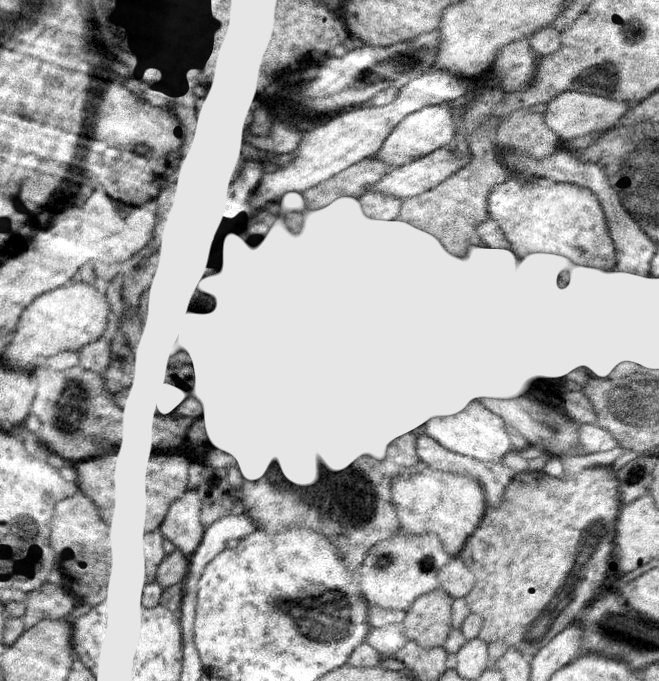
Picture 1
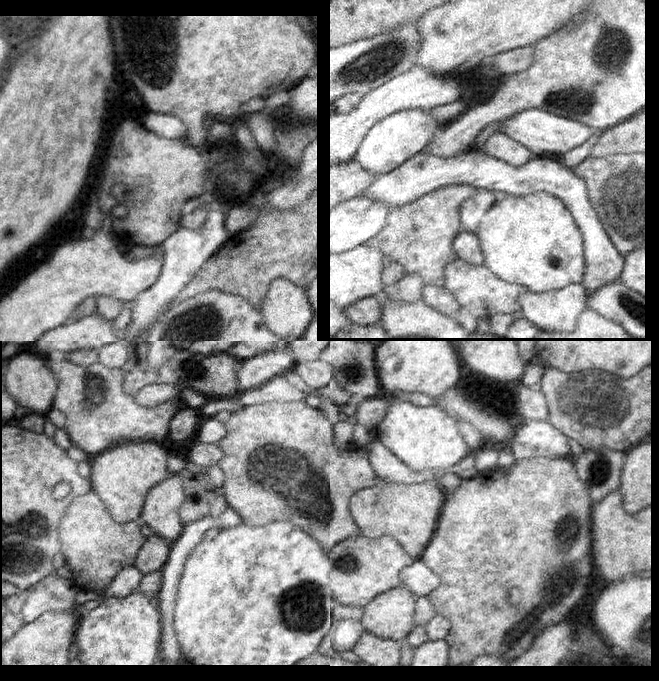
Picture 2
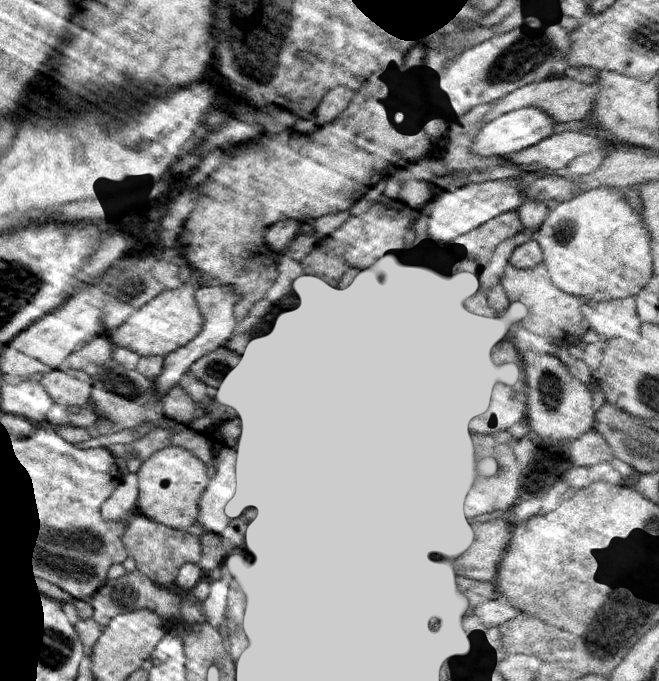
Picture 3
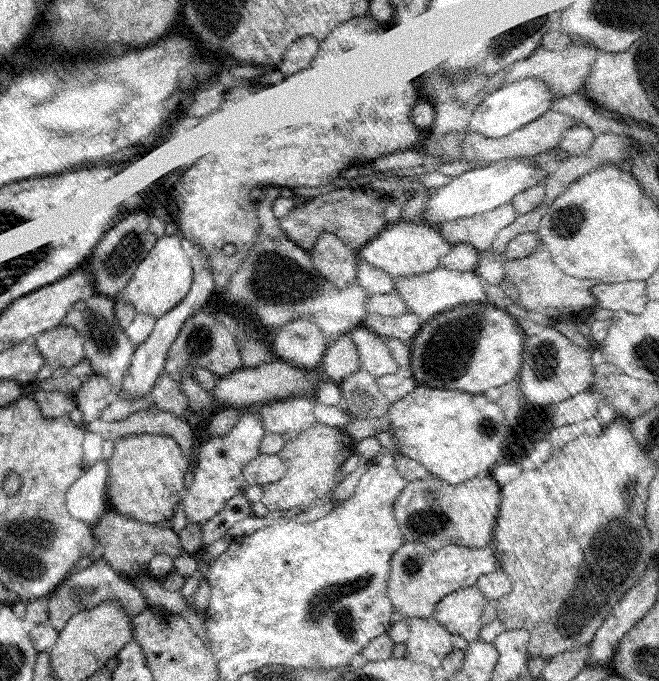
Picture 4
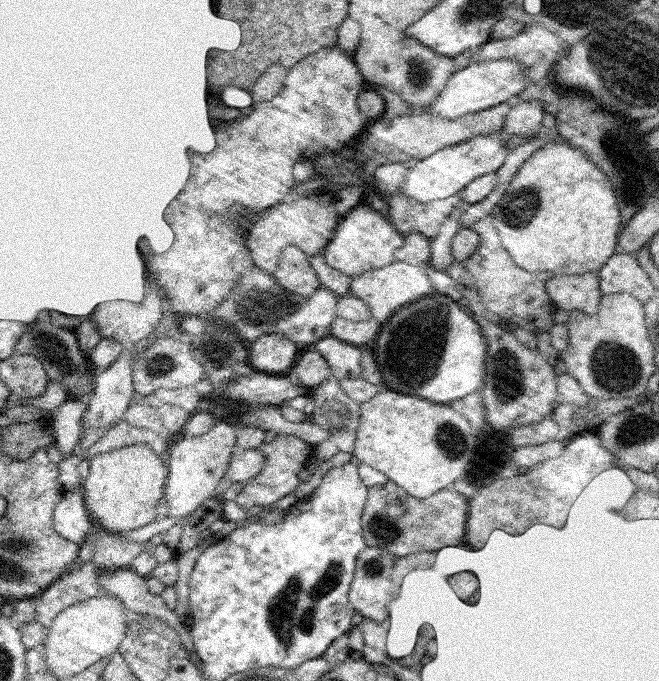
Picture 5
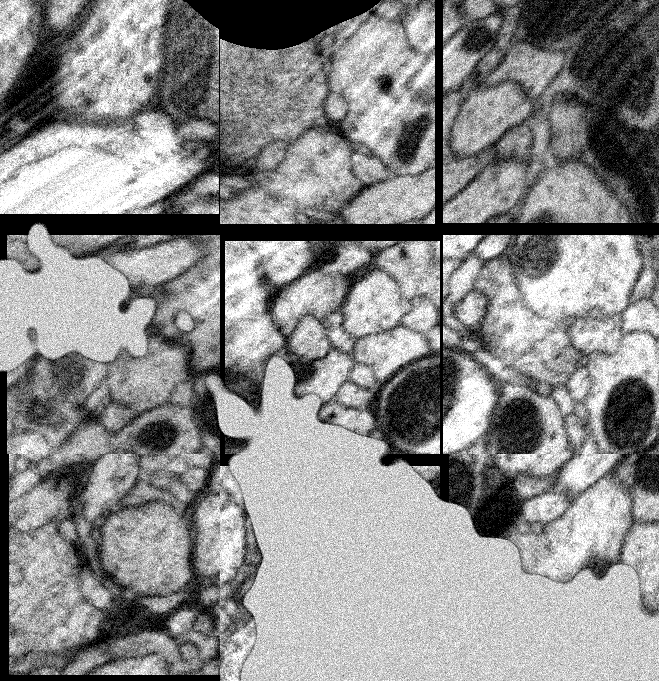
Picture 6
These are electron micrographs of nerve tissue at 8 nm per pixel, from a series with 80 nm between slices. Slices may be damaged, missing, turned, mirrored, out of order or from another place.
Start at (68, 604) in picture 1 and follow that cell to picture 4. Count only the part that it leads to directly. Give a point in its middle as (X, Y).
(85, 589)

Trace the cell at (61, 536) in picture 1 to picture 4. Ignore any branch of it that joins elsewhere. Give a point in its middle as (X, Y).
(130, 546)

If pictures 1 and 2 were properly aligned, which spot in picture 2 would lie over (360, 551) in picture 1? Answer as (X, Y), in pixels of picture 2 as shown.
(329, 550)

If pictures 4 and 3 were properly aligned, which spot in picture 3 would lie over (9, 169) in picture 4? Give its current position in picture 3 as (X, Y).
(18, 213)

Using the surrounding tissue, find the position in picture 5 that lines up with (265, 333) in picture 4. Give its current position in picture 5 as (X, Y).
(236, 353)

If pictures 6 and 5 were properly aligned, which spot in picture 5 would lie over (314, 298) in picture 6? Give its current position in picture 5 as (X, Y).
(295, 227)

